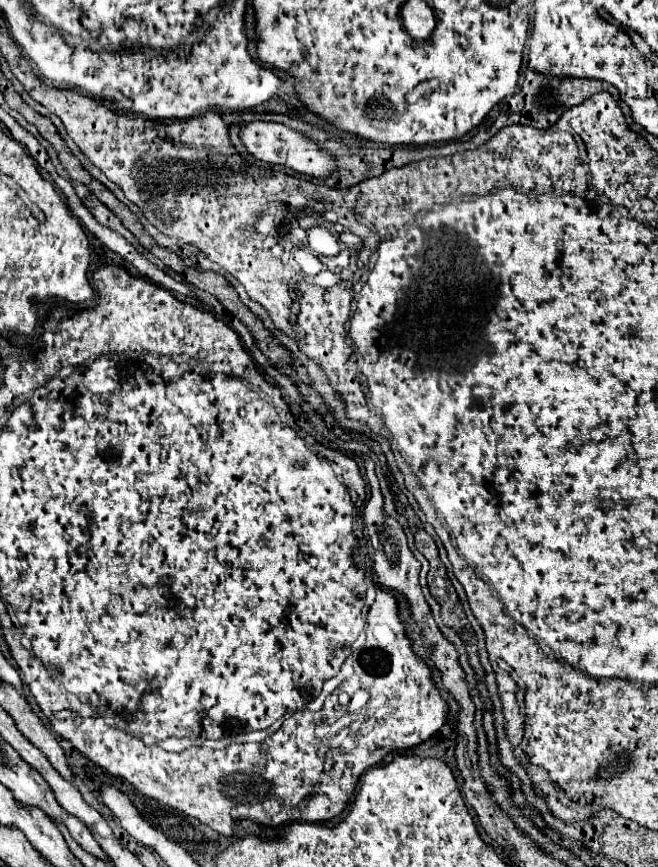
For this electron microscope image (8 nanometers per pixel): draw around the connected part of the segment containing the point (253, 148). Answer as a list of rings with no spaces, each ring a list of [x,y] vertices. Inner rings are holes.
[[[253,121],[247,123],[245,127],[241,127],[239,131],[241,143],[245,145],[247,153],[251,153],[255,159],[265,161],[265,163],[273,163],[273,165],[281,165],[281,167],[289,167],[293,171],[311,175],[311,177],[331,177],[337,167],[335,167],[335,159],[327,155],[327,151],[319,149],[315,141],[307,139],[305,135],[281,125],[281,123],[267,123],[267,121]]]

